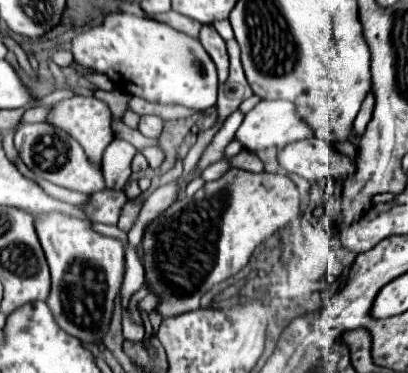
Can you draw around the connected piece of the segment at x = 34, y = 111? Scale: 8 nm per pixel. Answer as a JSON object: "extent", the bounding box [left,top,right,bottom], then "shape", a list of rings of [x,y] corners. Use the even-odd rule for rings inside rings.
{"extent":[20,105,52,123],"shape":[[[44,105],[44,107],[30,107],[24,111],[24,115],[20,117],[20,123],[38,123],[38,121],[44,121],[48,111],[50,111],[52,105]]]}

